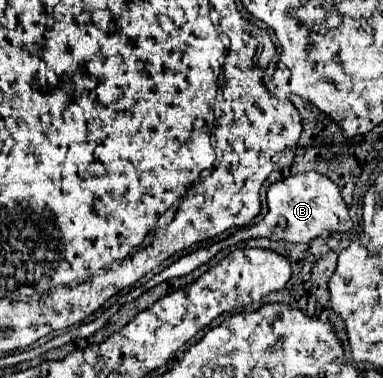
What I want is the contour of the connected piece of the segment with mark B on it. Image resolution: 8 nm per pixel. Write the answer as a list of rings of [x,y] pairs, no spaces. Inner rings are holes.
[[[305,172],[271,184],[267,190],[267,208],[269,210],[263,220],[253,226],[253,234],[257,238],[309,242],[319,238],[321,234],[347,232],[353,226],[339,188],[319,172]]]

